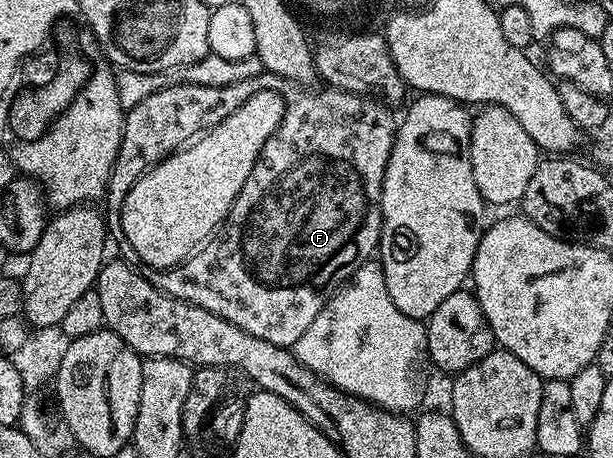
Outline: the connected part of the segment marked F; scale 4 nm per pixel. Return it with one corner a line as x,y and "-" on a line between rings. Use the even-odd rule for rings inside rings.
261,73
262,89
280,89
281,96
285,99
285,116
283,121
277,126
277,132
270,137
267,145
261,151
261,156
257,158
257,164
253,167
251,177
243,185
239,197
231,205
229,218
221,224
216,235
194,255
190,255
183,263
176,267
166,267
158,269
155,267
145,267
143,274
151,285
155,285
163,293
171,297
181,299
184,303
199,305
211,313
215,313
224,319
230,319
235,325
239,325
251,337
263,337
263,341
271,341
271,345
292,348
307,333
307,325
319,317
321,308
327,302
327,292
329,286
346,273
352,272
370,258
369,255
378,250
381,242
381,194
383,193
383,177
387,169
387,161
391,157
393,148
393,136
395,134
395,115
393,115
386,104
367,95
356,95
350,91
338,91
336,87
326,86
325,91
309,91
308,86
299,83
287,82
283,77
-
277,187
291,189
291,193
277,193

